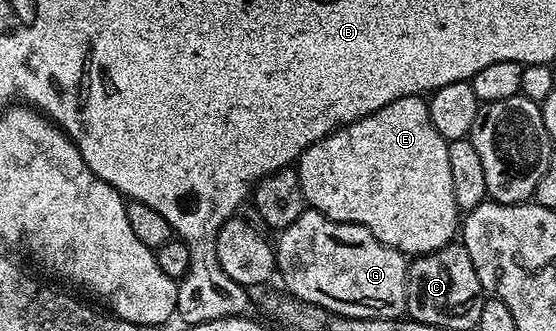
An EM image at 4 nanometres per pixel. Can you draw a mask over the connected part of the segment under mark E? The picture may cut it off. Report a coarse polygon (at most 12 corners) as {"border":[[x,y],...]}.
{"border":[[402,96],[299,155],[304,201],[424,256],[456,239],[449,141]]}

